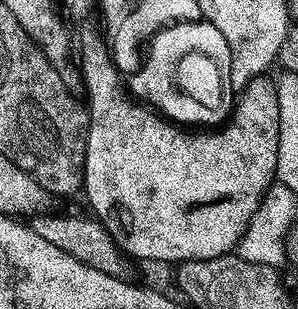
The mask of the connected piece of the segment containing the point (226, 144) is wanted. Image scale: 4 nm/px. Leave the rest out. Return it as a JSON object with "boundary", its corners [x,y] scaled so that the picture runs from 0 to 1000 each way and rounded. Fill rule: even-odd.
{"boundary":[[[279,81],[275,139],[258,139],[255,188],[275,197],[275,278],[289,288],[282,340],[302,359],[302,411],[295,414],[295,466],[289,469],[289,586],[282,592],[282,631],[302,650],[312,702],[339,718],[359,757],[372,761],[386,796],[413,825],[440,838],[480,835],[490,848],[584,848],[607,854],[644,841],[711,841],[775,819],[795,799],[799,780],[819,764],[859,673],[879,657],[893,615],[923,586],[933,557],[933,495],[940,492],[940,453],[946,450],[946,320],[940,278],[906,246],[852,252],[822,278],[792,317],[792,340],[765,392],[742,414],[708,417],[701,427],[658,427],[671,434],[621,434],[628,427],[607,405],[560,388],[544,369],[520,362],[503,343],[453,324],[433,288],[416,275],[413,243],[396,236],[383,197],[369,188],[369,155],[356,146],[352,120],[329,110],[302,87]]]}

